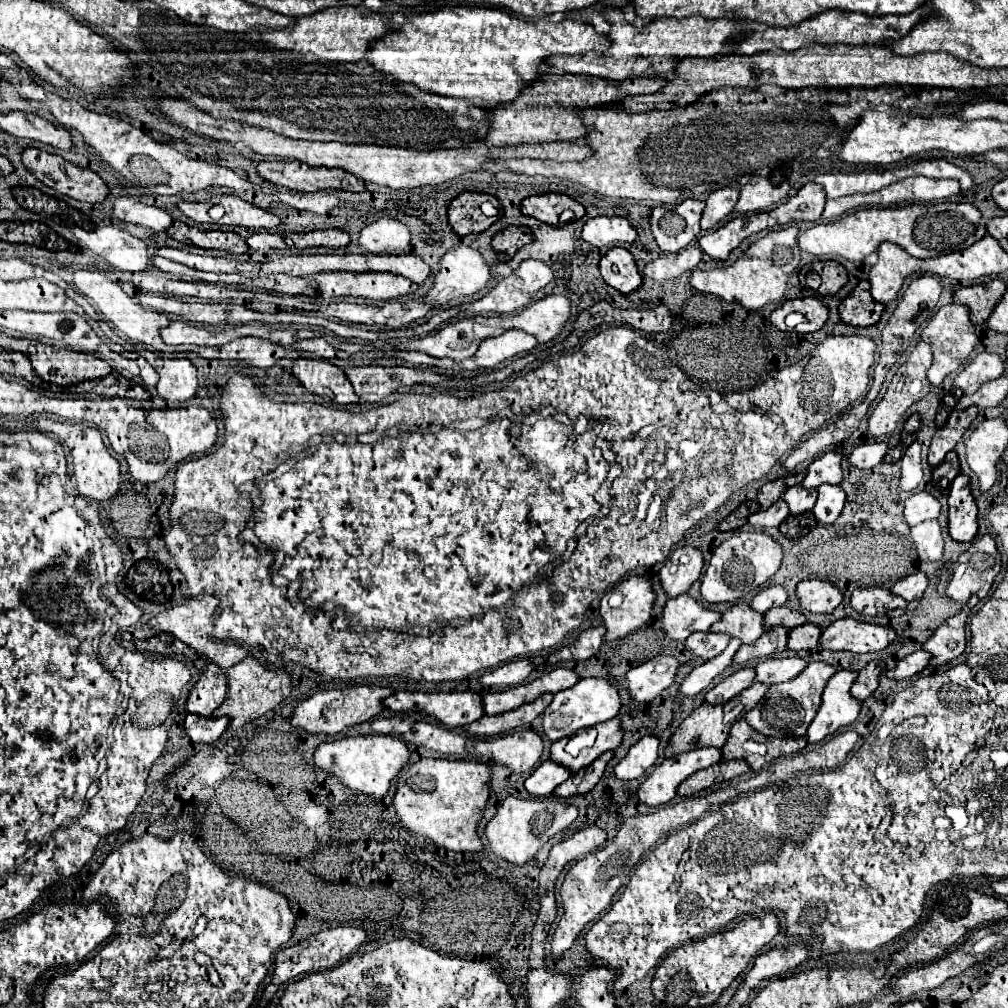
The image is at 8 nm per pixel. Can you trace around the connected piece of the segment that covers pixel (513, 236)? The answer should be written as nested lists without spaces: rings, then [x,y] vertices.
[[[510,225],[510,227],[506,227],[504,231],[496,233],[490,245],[492,245],[494,253],[498,255],[498,259],[504,259],[504,257],[512,259],[514,253],[516,253],[522,245],[526,245],[526,243],[530,243],[530,241],[532,241],[532,233],[530,233],[528,227]]]

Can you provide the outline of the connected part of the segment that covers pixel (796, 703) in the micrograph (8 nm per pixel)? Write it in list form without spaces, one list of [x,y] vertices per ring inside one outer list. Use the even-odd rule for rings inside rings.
[[[808,663],[806,669],[796,675],[794,679],[782,683],[782,685],[774,685],[766,691],[766,695],[762,697],[762,701],[750,709],[744,719],[748,721],[748,725],[770,737],[770,739],[798,739],[806,735],[808,725],[812,723],[820,703],[822,703],[822,691],[828,683],[828,679],[836,673],[834,667],[826,665],[826,663]]]

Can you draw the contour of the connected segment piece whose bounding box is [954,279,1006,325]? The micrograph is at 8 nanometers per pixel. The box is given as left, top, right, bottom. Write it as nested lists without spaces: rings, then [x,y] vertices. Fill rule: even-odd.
[[[1000,279],[976,283],[970,287],[962,287],[954,293],[954,303],[964,305],[970,309],[970,319],[974,325],[982,325],[988,317],[998,299],[1004,295],[1006,283]]]

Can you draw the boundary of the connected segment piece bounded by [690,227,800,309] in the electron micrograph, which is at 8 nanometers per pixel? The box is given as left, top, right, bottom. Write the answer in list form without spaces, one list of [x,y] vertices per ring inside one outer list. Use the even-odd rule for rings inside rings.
[[[798,227],[772,229],[762,239],[750,243],[750,247],[736,259],[736,263],[710,271],[700,271],[700,269],[692,271],[690,283],[700,293],[720,297],[728,303],[736,301],[746,309],[762,309],[768,303],[782,301],[788,277],[796,269],[798,261],[800,261]]]

